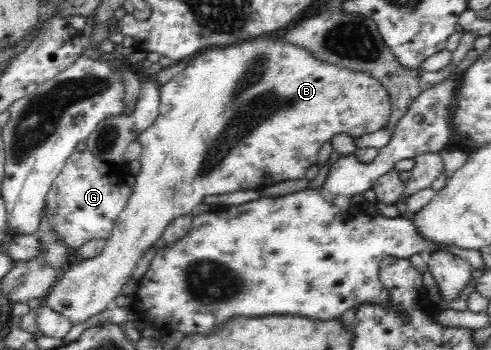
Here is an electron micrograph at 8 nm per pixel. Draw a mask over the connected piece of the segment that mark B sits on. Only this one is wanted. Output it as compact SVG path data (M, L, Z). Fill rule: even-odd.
M277 35L255 37L254 39L243 41L231 47L215 47L204 53L193 56L186 68L175 75L167 83L160 86L159 90L159 112L157 120L147 130L140 135L142 152L138 158L140 168L135 177L135 184L131 188L131 194L127 198L127 204L116 218L112 228L111 236L105 241L103 252L95 258L82 259L75 262L65 272L60 279L51 287L49 293L43 298L44 305L51 307L55 312L68 318L73 324L81 324L91 316L103 312L110 302L115 301L117 295L121 294L121 288L129 282L133 271L137 266L137 260L145 254L155 242L162 238L165 227L176 218L189 215L189 212L201 203L205 196L217 196L217 194L229 194L237 190L259 190L272 184L277 184L287 179L305 178L305 172L311 166L317 165L317 153L322 144L331 141L335 134L348 134L352 139L377 132L384 128L390 117L391 101L387 89L377 79L367 73L355 72L354 70L341 69L327 62L319 61L305 49L299 49L291 43L277 41Z

